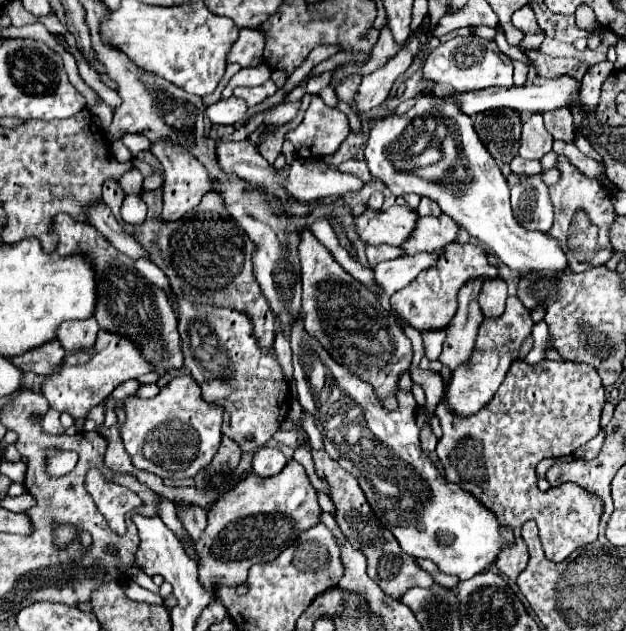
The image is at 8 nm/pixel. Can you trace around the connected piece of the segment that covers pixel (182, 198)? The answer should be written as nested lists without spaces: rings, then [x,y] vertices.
[[[159,141],[155,145],[151,145],[151,153],[161,161],[163,165],[163,175],[165,175],[165,183],[163,183],[163,211],[161,211],[161,219],[163,221],[177,221],[181,219],[185,213],[189,213],[191,209],[195,209],[201,201],[201,197],[211,191],[211,181],[205,173],[205,167],[193,159],[185,149],[177,149],[175,145],[169,145],[167,141]]]

